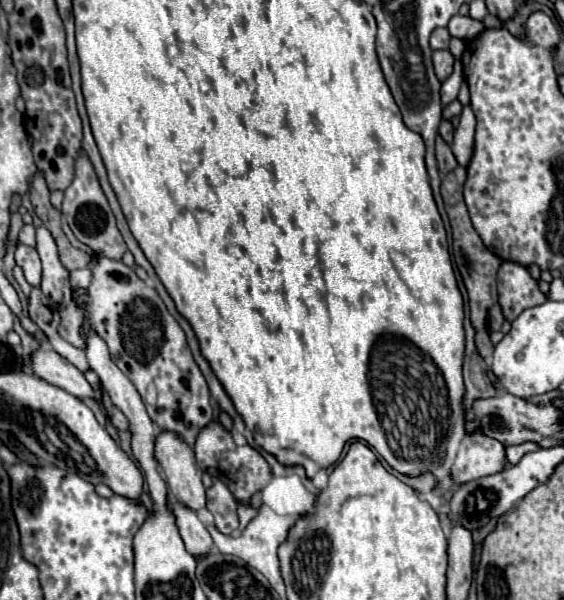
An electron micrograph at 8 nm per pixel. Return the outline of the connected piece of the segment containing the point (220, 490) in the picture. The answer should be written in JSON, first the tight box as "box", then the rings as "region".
{"box":[206,481,238,535],"region":[[[214,481],[210,489],[206,489],[206,509],[214,515],[214,525],[230,535],[238,529],[238,501],[232,497],[228,487],[222,481]]]}

